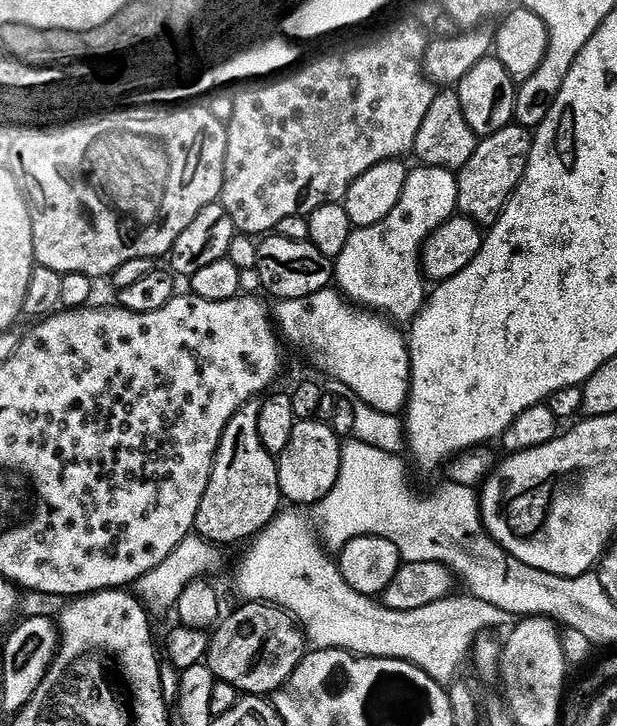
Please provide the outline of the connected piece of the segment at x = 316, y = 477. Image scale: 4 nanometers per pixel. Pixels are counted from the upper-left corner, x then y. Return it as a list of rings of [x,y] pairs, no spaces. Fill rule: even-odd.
[[[323,419],[301,420],[292,431],[286,450],[279,453],[280,494],[292,506],[308,506],[327,501],[328,495],[340,477],[342,466],[342,440],[336,437],[336,432]]]

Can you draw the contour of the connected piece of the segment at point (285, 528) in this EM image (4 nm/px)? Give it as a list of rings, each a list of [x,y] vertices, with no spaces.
[[[281,511],[267,526],[247,545],[248,553],[236,572],[236,588],[245,596],[248,602],[263,602],[274,604],[291,612],[296,617],[307,643],[313,649],[337,648],[343,652],[355,652],[357,656],[377,656],[383,660],[401,660],[407,664],[418,666],[434,682],[445,686],[457,683],[456,675],[474,652],[474,645],[479,636],[491,633],[491,628],[511,629],[514,617],[484,602],[473,594],[466,596],[453,595],[444,600],[436,601],[422,609],[402,610],[390,609],[373,597],[358,594],[350,582],[340,573],[339,563],[328,557],[326,549],[320,545],[320,536],[314,525],[308,521],[307,511]]]

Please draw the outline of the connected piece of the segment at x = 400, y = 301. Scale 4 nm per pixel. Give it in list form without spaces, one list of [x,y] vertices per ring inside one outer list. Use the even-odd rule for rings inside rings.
[[[357,228],[353,231],[350,242],[346,242],[346,250],[334,262],[336,265],[335,283],[339,291],[352,304],[373,313],[383,314],[393,321],[415,321],[424,311],[424,305],[430,296],[430,288],[426,283],[422,266],[410,266],[412,262],[404,260],[388,260],[376,250],[376,231],[373,228]]]

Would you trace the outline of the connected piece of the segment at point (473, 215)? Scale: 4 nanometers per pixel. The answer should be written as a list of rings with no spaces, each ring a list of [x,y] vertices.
[[[509,126],[501,132],[493,132],[491,137],[485,139],[477,147],[474,155],[463,165],[464,173],[459,173],[460,203],[459,211],[465,217],[474,220],[480,226],[491,226],[504,215],[508,201],[516,195],[516,189],[524,181],[524,171],[528,168],[528,157],[532,151],[533,133],[526,127]]]

